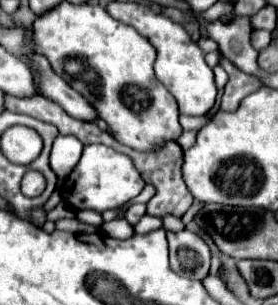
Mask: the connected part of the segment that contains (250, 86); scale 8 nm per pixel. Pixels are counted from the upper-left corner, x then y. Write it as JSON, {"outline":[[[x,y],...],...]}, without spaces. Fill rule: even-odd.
{"outline":[[[221,59],[221,67],[229,73],[229,81],[225,85],[225,93],[223,93],[219,109],[223,109],[223,111],[235,111],[235,107],[241,103],[241,99],[247,97],[249,93],[257,91],[261,87],[261,83],[259,83],[257,77],[241,73],[239,69],[235,69],[225,59]]]}

